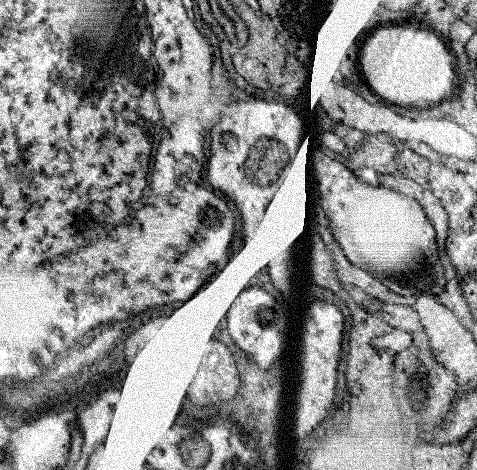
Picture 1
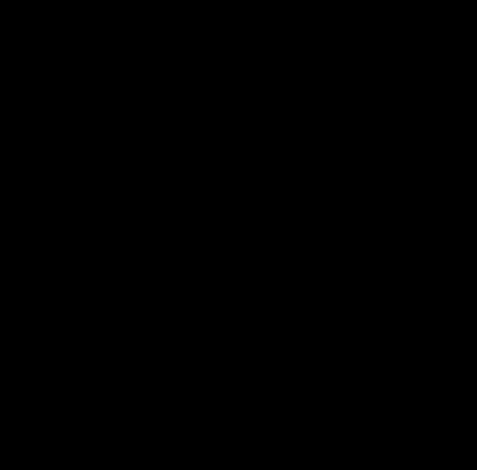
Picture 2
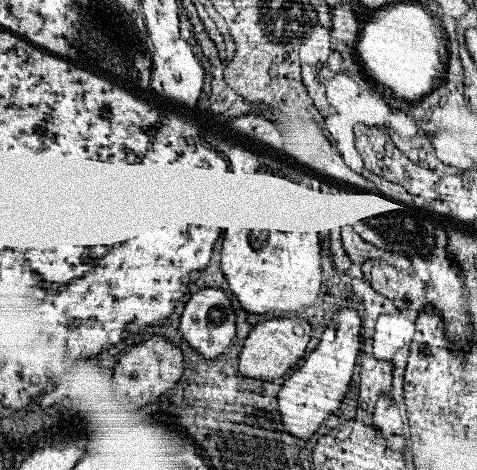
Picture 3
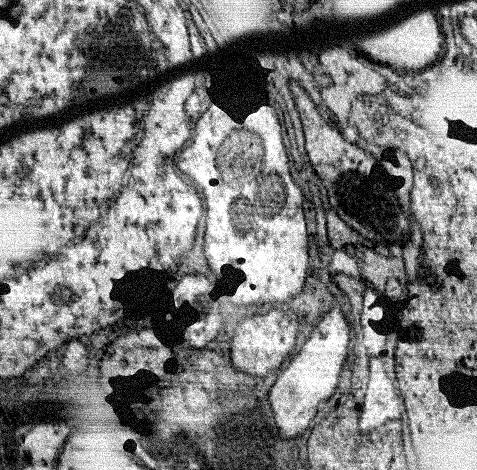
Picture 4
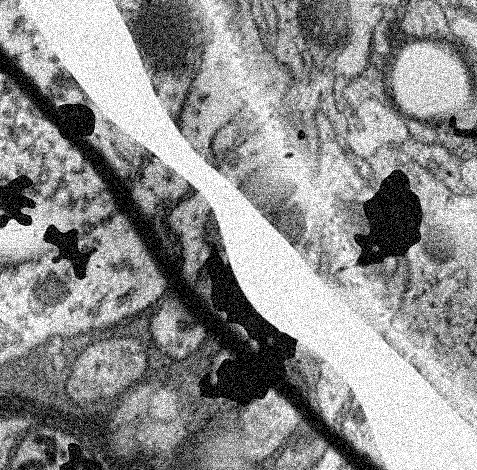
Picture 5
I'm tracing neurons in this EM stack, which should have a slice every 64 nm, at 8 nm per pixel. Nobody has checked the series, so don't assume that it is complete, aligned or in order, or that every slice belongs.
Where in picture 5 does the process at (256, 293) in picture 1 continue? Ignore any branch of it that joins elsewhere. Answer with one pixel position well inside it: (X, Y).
(180, 324)

